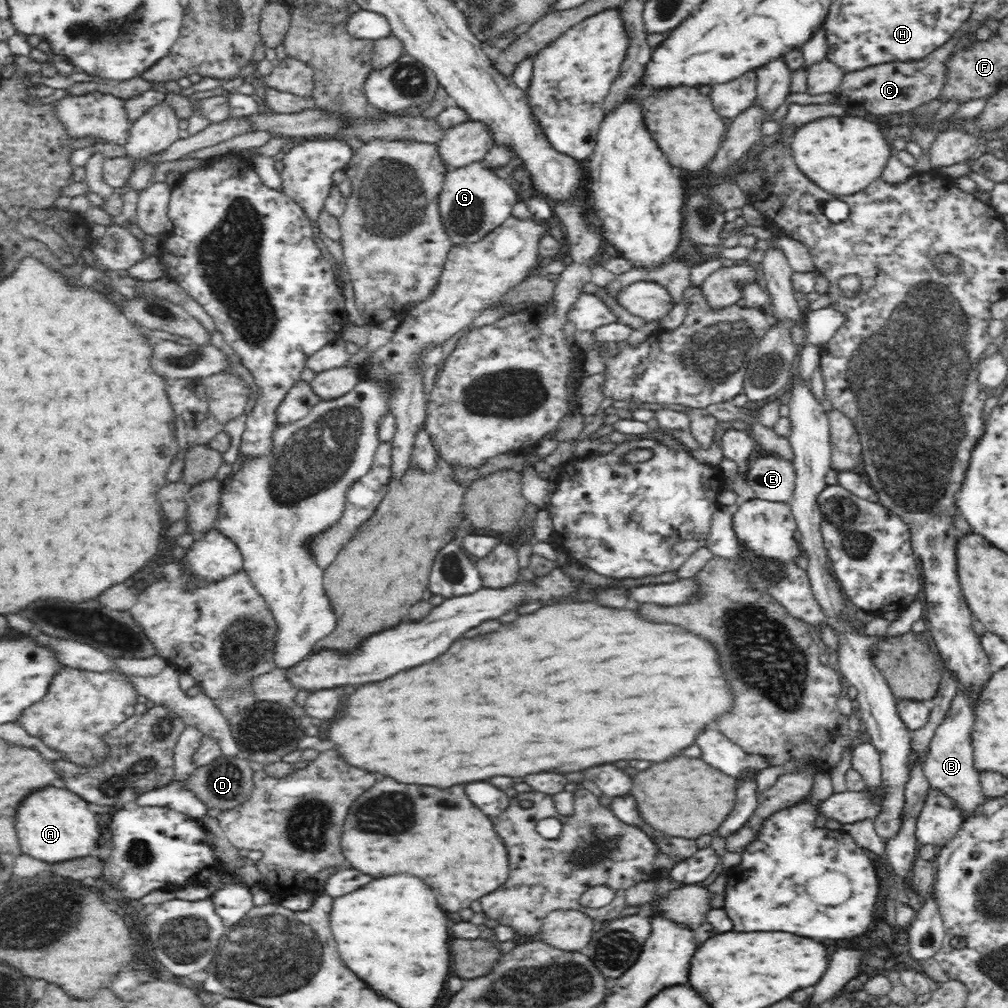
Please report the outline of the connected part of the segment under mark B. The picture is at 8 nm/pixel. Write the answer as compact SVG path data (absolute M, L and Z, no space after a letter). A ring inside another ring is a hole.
M986 680L980 684L961 685L952 699L948 714L944 717L942 724L936 729L936 736L930 745L930 754L923 762L924 774L929 780L932 789L950 799L958 809L962 823L967 823L978 809L988 800L984 794L981 775L972 767L972 750L970 739L970 728L973 724L973 704Z

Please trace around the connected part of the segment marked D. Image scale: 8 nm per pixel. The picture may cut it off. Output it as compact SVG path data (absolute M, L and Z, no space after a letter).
M223 754L220 758L199 766L189 786L208 808L216 808L221 812L229 811L250 800L254 790L254 771L254 764L242 756Z

